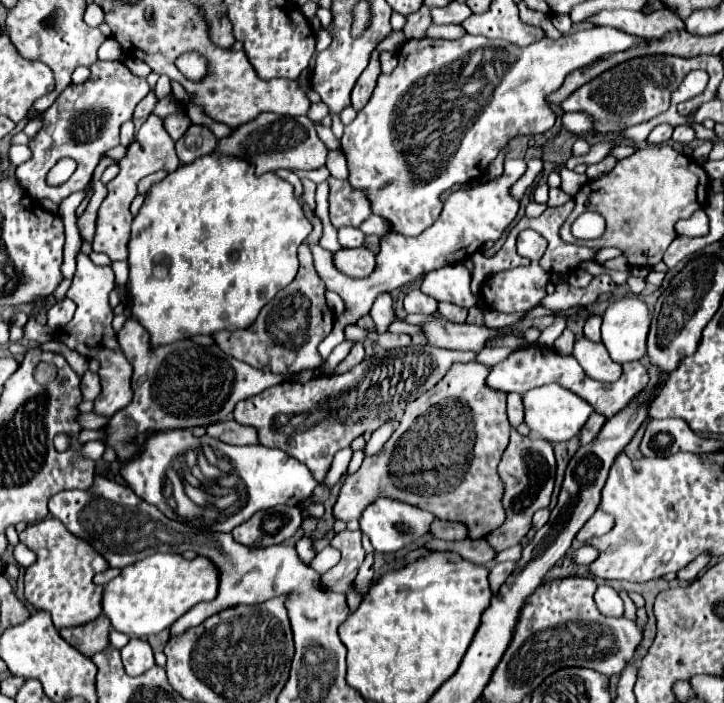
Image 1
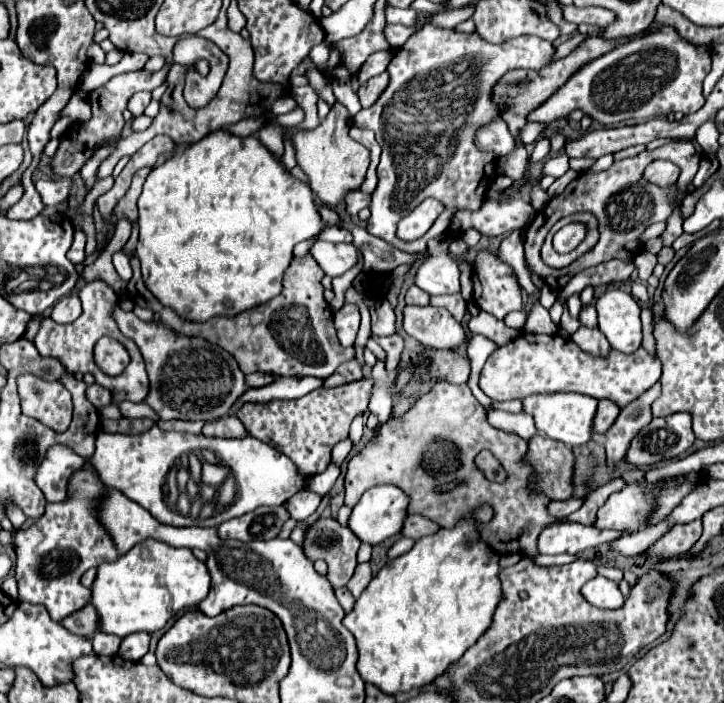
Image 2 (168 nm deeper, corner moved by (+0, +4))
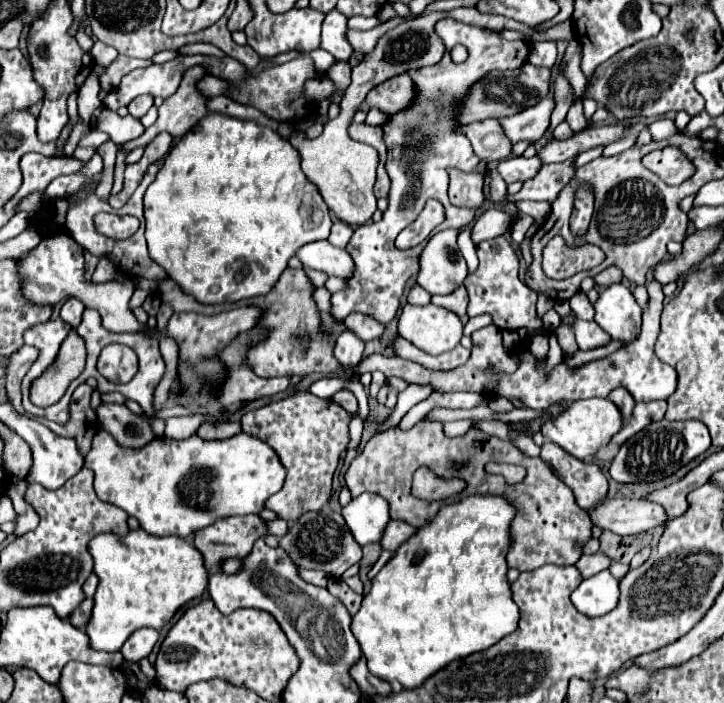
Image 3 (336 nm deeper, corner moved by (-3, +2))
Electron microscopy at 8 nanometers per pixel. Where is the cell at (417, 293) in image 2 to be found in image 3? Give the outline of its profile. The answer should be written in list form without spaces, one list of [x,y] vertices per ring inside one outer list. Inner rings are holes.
[[[414,285],[414,289],[408,293],[408,303],[410,305],[428,305],[430,293],[426,289],[422,289],[420,285]]]

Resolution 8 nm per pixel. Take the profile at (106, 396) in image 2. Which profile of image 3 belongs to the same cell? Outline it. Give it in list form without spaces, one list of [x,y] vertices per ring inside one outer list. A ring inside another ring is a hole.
[[[100,403],[96,413],[98,413],[100,427],[106,429],[124,447],[138,449],[154,439],[148,421],[142,415],[134,415],[124,405]]]

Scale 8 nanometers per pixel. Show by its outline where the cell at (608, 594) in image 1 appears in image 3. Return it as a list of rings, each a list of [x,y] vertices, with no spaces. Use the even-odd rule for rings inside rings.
[[[602,571],[584,579],[572,593],[572,603],[578,607],[580,613],[590,617],[598,617],[616,609],[618,599],[620,587],[618,581],[610,575],[610,571]]]

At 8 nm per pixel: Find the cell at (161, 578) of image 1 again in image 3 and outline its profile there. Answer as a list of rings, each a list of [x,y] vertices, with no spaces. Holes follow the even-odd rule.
[[[136,529],[124,539],[102,533],[90,541],[88,549],[94,557],[94,573],[100,579],[92,619],[86,625],[92,649],[120,651],[136,629],[162,629],[184,603],[202,597],[206,591],[208,571],[202,553],[188,539],[156,537]]]

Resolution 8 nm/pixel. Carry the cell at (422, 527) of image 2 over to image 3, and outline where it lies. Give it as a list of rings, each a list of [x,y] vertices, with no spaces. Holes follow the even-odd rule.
[[[390,521],[384,535],[382,535],[382,547],[388,551],[396,551],[404,541],[408,541],[418,529],[404,521]]]

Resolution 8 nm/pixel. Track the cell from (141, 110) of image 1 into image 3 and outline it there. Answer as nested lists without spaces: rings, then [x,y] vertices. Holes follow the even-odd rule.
[[[140,95],[140,97],[132,99],[132,103],[128,105],[128,111],[130,111],[132,117],[142,119],[146,115],[146,111],[152,107],[152,103],[154,103],[154,97],[152,95]]]

